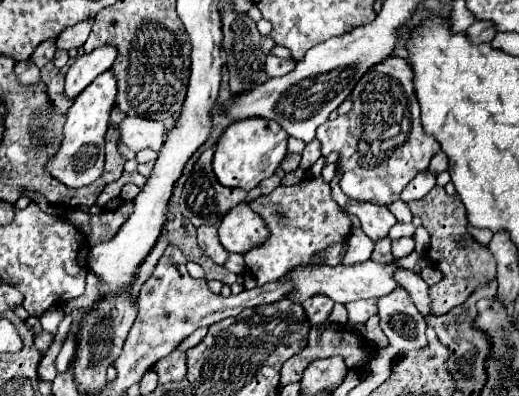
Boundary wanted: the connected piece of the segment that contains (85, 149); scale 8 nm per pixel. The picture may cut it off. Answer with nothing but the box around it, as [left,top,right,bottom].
[46,72,116,188]

